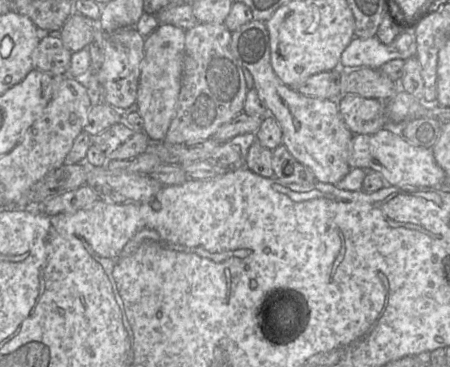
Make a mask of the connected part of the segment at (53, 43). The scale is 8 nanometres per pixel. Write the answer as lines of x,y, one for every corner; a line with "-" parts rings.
45,33
32,53
33,67
55,77
66,76
71,55
58,34

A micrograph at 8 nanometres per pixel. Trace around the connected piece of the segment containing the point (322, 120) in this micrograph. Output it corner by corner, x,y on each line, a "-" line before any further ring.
253,19
231,32
231,35
230,52
241,66
251,73
254,80
253,87
267,107
268,114
276,119
282,129
283,145
298,162
312,171
316,181
330,184
339,182
351,170
348,157
354,134
341,117
338,101
305,96
281,82
270,63
270,38
265,22

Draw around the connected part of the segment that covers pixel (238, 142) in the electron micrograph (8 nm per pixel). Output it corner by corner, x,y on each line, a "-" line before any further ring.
255,133
237,135
219,144
206,161
227,171
241,169
245,167
248,150
256,140

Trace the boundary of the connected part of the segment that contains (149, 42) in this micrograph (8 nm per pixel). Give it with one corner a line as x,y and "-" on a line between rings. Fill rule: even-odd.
170,24
159,26
145,38
144,58
137,89
137,112
144,121
143,131
151,141
163,141
175,115
181,89
185,51
185,30

